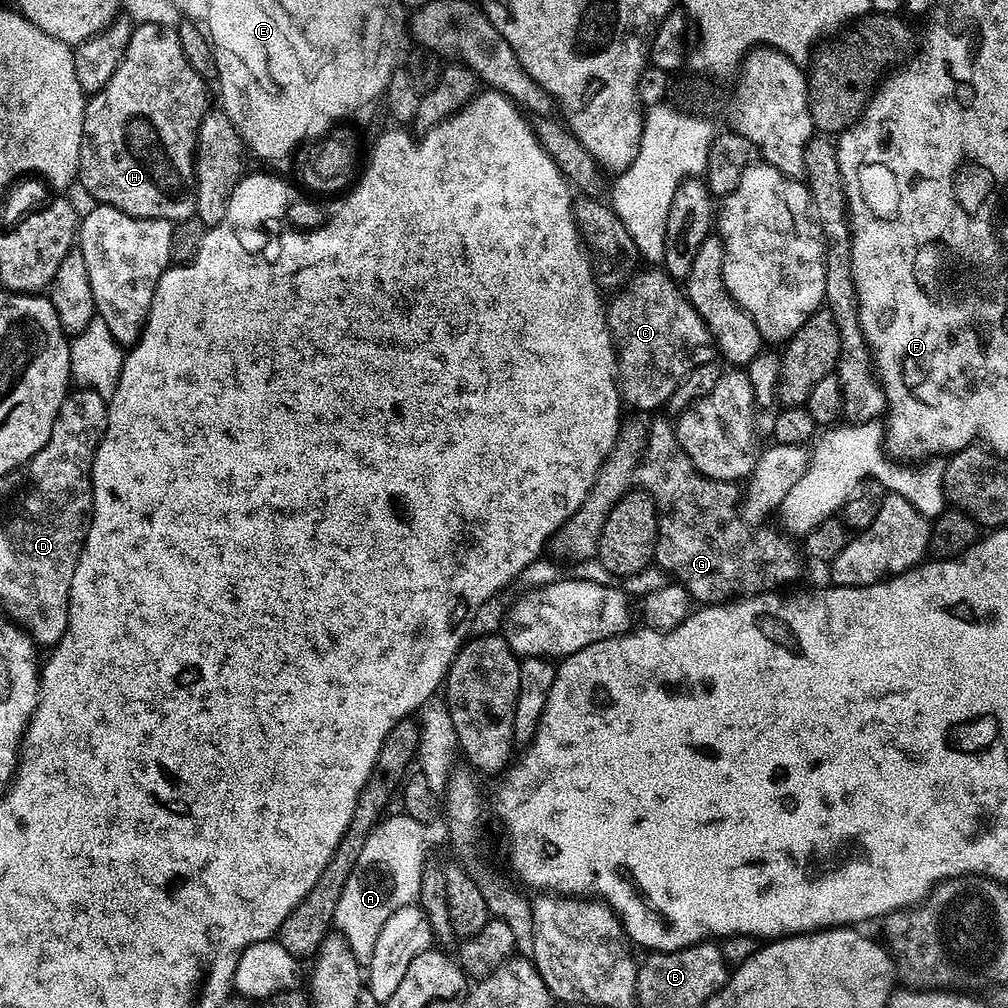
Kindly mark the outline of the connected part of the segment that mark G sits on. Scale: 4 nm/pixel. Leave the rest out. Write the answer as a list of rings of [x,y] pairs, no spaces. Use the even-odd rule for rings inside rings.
[[[671,419],[656,420],[649,423],[647,429],[635,483],[654,502],[660,522],[655,567],[684,587],[700,606],[723,604],[733,598],[776,590],[779,584],[799,578],[801,549],[797,545],[795,548],[787,535],[767,532],[764,526],[755,530],[750,527],[742,515],[739,483],[703,476],[694,462],[690,462],[686,450],[682,450]]]

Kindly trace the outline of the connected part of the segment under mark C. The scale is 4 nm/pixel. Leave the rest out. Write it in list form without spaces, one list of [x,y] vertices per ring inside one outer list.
[[[648,270],[652,272],[641,271],[639,275],[635,277],[621,291],[619,294],[613,295],[613,300],[607,305],[606,311],[608,314],[608,328],[612,332],[611,343],[614,345],[616,350],[616,358],[618,361],[618,383],[620,385],[620,396],[632,408],[637,408],[640,412],[648,412],[651,408],[661,408],[663,409],[667,405],[670,394],[674,394],[674,390],[678,390],[678,386],[682,382],[682,378],[686,378],[686,374],[690,374],[690,370],[694,370],[698,366],[703,364],[713,363],[717,359],[718,349],[716,347],[715,340],[712,339],[710,330],[706,326],[706,322],[702,322],[702,318],[698,314],[698,310],[694,310],[694,306],[685,298],[680,291],[676,290],[678,288],[677,283],[668,275],[667,272],[663,270]]]

